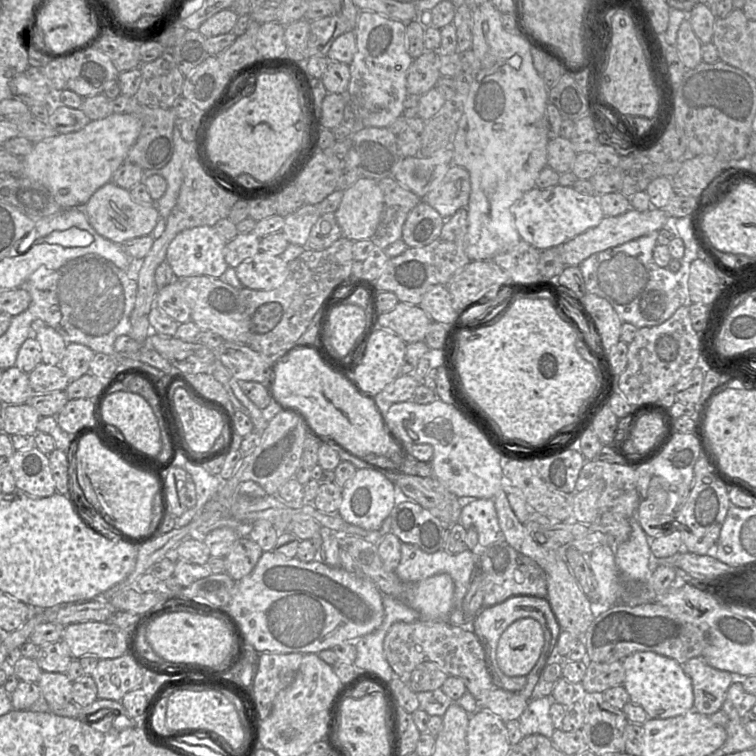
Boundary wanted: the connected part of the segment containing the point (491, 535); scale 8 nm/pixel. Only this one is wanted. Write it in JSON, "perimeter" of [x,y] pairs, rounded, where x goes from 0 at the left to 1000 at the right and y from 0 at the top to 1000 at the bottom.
{"perimeter":[[[606,657],[611,675],[607,692],[615,698],[627,698],[632,705],[634,726],[668,716],[661,700],[652,660]]]}

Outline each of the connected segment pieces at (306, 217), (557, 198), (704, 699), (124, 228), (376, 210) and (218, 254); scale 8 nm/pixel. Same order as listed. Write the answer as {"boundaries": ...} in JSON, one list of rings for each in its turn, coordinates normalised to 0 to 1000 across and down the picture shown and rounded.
{"boundaries":[[[[405,270],[377,287],[372,307],[384,323],[403,325],[410,306],[423,286],[421,271]]],[[[735,245],[724,250],[705,249],[679,272],[681,298],[689,316],[720,331],[739,325],[788,300],[799,288],[791,259],[771,258],[758,247]]],[[[930,869],[905,876],[902,884],[915,899],[917,940],[934,947],[952,940],[962,913],[971,903],[968,892],[940,882]]],[[[143,241],[127,251],[110,272],[116,292],[124,304],[138,315],[160,323],[175,315],[200,311],[212,284],[205,272],[185,270],[172,258],[171,251]]],[[[478,234],[466,246],[454,253],[454,259],[447,276],[442,280],[452,313],[462,317],[489,317],[496,310],[508,275],[507,255],[500,245],[500,238]]],[[[282,300],[247,303],[224,323],[220,347],[234,369],[254,365],[292,368],[303,353],[298,345],[299,323]]]]}

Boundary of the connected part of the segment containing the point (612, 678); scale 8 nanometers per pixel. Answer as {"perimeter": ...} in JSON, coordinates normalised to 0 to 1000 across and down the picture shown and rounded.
{"perimeter":[[[823,873],[807,877],[780,876],[767,907],[778,917],[799,915],[821,907],[825,897]]]}

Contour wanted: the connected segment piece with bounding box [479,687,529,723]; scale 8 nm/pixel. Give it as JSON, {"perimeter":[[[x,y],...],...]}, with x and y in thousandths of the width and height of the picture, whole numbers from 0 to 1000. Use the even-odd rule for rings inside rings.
{"perimeter":[[[651,909],[643,923],[634,927],[634,937],[646,938],[671,956],[687,951],[698,931],[700,926],[687,917],[669,917]]]}

